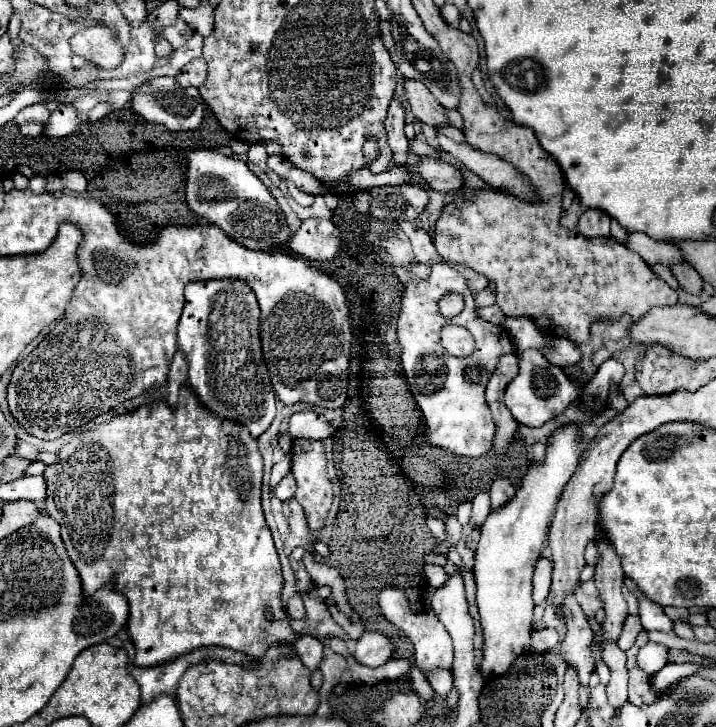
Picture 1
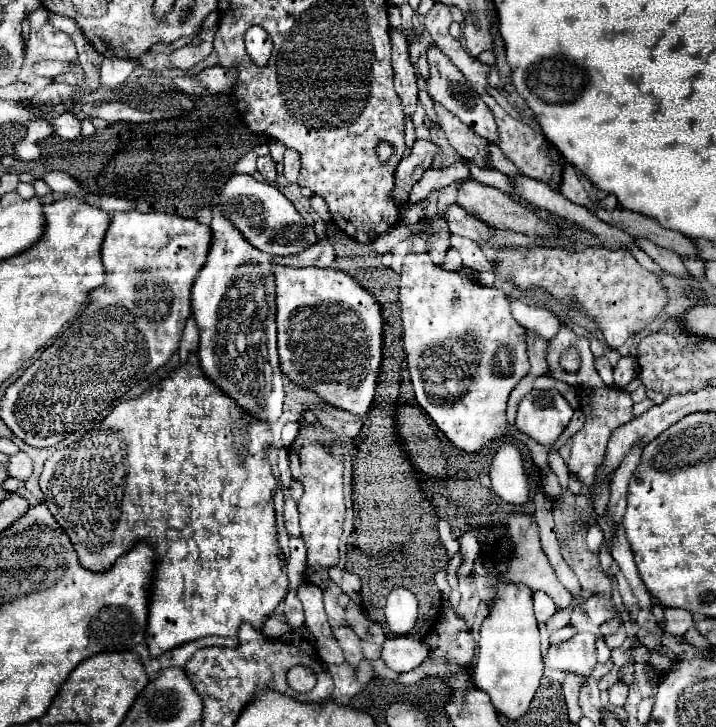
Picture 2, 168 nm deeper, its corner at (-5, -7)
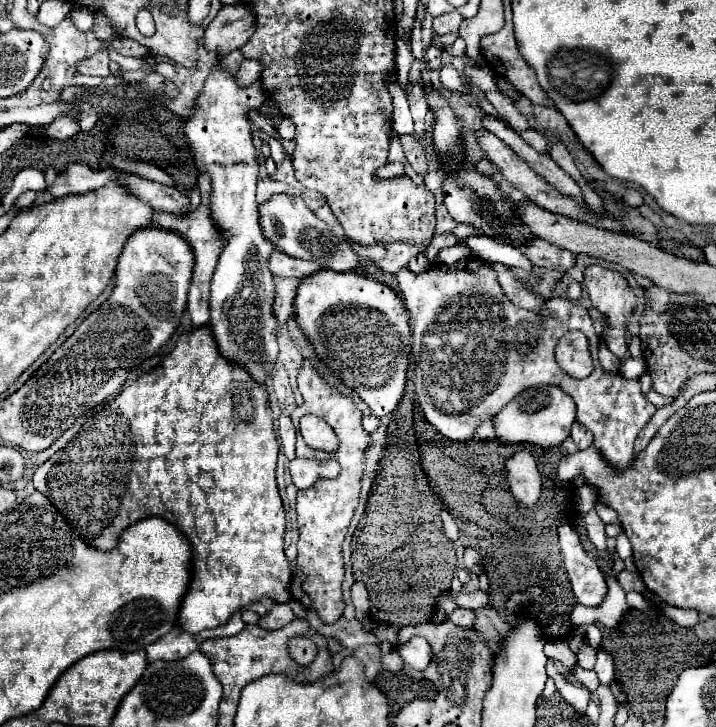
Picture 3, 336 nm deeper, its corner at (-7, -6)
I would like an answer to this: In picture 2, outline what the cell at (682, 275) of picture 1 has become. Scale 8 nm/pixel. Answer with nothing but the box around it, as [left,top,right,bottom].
[638,238,688,278]

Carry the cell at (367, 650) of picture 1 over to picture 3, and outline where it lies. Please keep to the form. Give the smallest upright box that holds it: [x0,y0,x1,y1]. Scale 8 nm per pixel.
[398,637,432,671]

